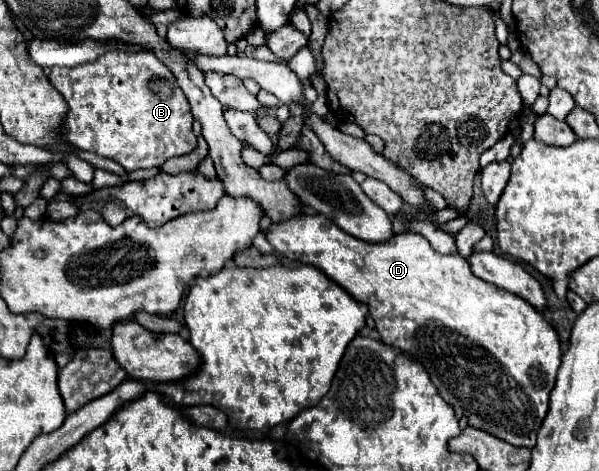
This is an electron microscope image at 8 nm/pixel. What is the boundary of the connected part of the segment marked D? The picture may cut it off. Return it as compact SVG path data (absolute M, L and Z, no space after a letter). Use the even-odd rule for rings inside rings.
M300 214L300 216L292 216L290 220L282 220L282 222L272 222L266 230L262 230L262 234L266 236L266 240L270 242L270 246L274 248L274 252L288 260L288 262L300 262L300 264L310 264L318 270L322 270L330 280L338 282L338 286L342 286L354 300L362 302L368 306L370 310L370 316L376 324L376 330L380 332L380 338L386 342L386 344L392 344L396 348L400 348L402 352L410 352L418 362L422 362L422 366L428 370L432 382L436 384L440 396L454 408L462 408L464 414L468 416L468 422L470 426L474 428L480 428L480 430L486 430L494 436L498 436L500 440L506 440L508 444L512 446L526 446L526 448L534 448L536 444L536 434L538 434L538 428L548 412L548 396L556 384L556 372L560 368L560 342L558 342L558 334L556 330L546 322L546 318L536 312L536 308L532 308L526 300L522 302L522 298L490 284L490 282L484 282L482 278L474 276L472 270L470 270L470 264L458 256L458 254L440 254L436 252L430 242L420 236L420 234L412 234L412 232L402 232L402 234L394 234L390 240L384 240L384 242L364 242L364 240L358 240L350 234L346 234L344 230L340 230L332 220L328 220L328 216L322 216L322 214Z

